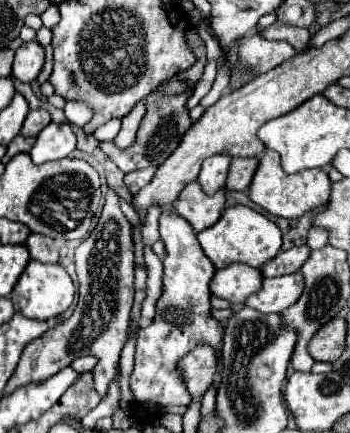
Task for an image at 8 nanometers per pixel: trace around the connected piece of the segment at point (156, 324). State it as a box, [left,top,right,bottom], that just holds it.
[131,211,223,413]

